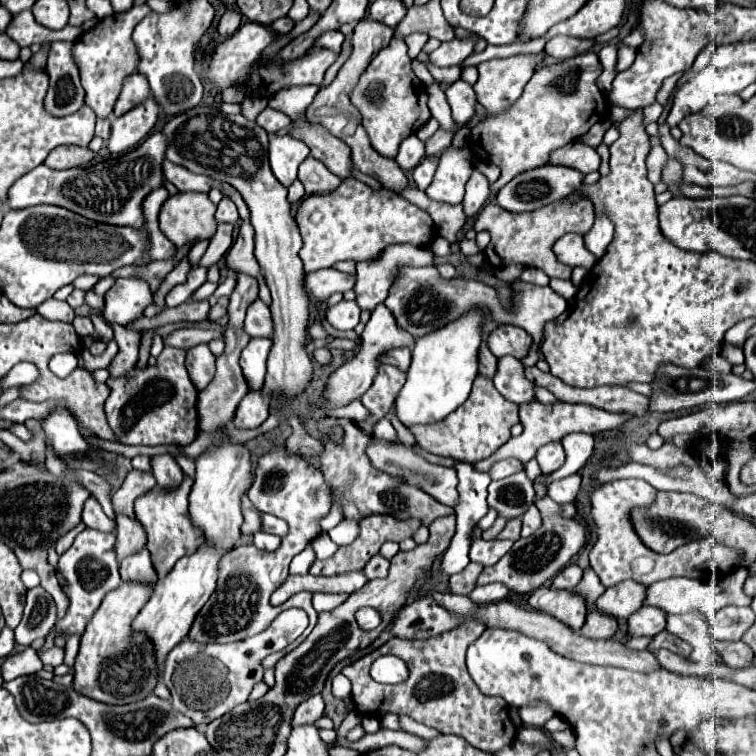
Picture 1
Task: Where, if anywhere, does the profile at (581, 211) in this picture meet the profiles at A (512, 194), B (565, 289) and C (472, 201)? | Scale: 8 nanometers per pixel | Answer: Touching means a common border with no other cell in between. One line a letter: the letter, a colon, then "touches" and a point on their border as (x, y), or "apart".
A: touches (529, 211)
B: touches (560, 278)
C: touches (481, 209)

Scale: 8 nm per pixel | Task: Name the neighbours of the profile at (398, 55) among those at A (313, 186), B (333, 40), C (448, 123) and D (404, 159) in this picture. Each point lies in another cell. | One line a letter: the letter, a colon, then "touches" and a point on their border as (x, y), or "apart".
A: apart
B: apart
C: touches (427, 103)
D: touches (403, 141)

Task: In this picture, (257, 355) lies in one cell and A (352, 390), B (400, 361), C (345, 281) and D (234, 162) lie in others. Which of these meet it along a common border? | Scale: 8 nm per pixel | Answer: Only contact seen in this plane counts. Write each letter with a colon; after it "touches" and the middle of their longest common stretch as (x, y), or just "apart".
A: apart
B: apart
C: apart
D: touches (266, 362)

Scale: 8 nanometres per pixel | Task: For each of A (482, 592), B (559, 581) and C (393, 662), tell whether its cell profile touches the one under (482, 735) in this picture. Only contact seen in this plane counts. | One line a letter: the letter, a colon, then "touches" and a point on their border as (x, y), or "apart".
A: touches (472, 600)
B: apart
C: touches (388, 684)

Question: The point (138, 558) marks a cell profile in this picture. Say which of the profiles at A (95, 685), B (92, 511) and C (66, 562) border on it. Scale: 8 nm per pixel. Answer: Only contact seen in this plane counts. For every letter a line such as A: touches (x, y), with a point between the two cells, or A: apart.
A: touches (138, 581)
B: apart
C: touches (119, 571)

